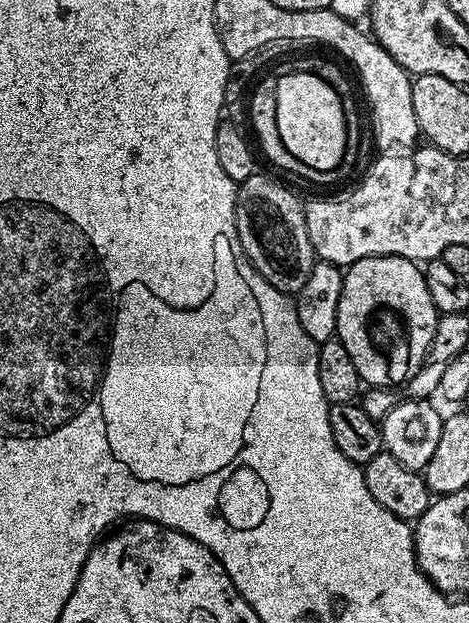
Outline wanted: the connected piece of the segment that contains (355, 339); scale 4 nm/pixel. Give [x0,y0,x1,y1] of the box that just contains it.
[337,258,439,388]

